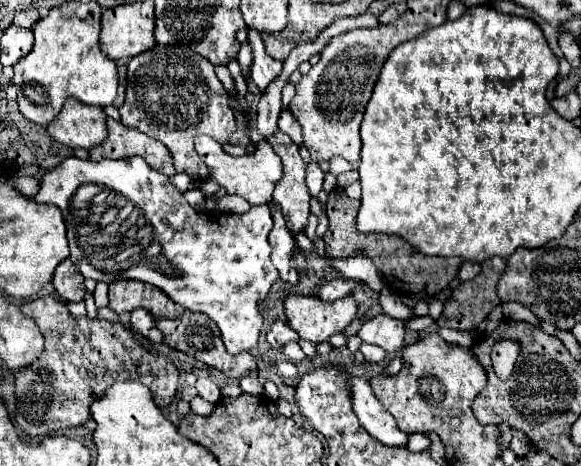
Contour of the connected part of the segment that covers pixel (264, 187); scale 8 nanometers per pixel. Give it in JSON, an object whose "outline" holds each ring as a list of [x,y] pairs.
{"outline":[[[198,135],[196,137],[196,151],[198,151],[198,155],[204,159],[204,163],[212,171],[210,179],[216,181],[216,183],[220,183],[228,193],[238,193],[250,205],[270,203],[274,187],[282,179],[282,161],[280,161],[280,157],[272,151],[272,147],[264,139],[260,143],[256,143],[256,149],[250,155],[232,157],[232,155],[228,155],[222,149],[220,143],[216,143],[216,139],[206,137],[206,135]]]}

